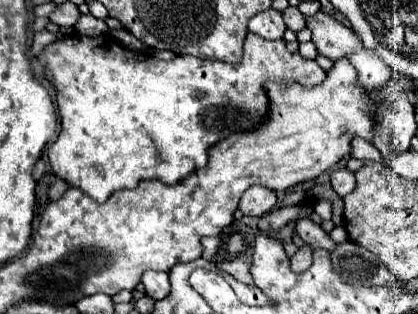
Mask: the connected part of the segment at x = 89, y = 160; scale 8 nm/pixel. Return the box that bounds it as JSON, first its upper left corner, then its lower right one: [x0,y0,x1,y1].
[43,33,325,203]

